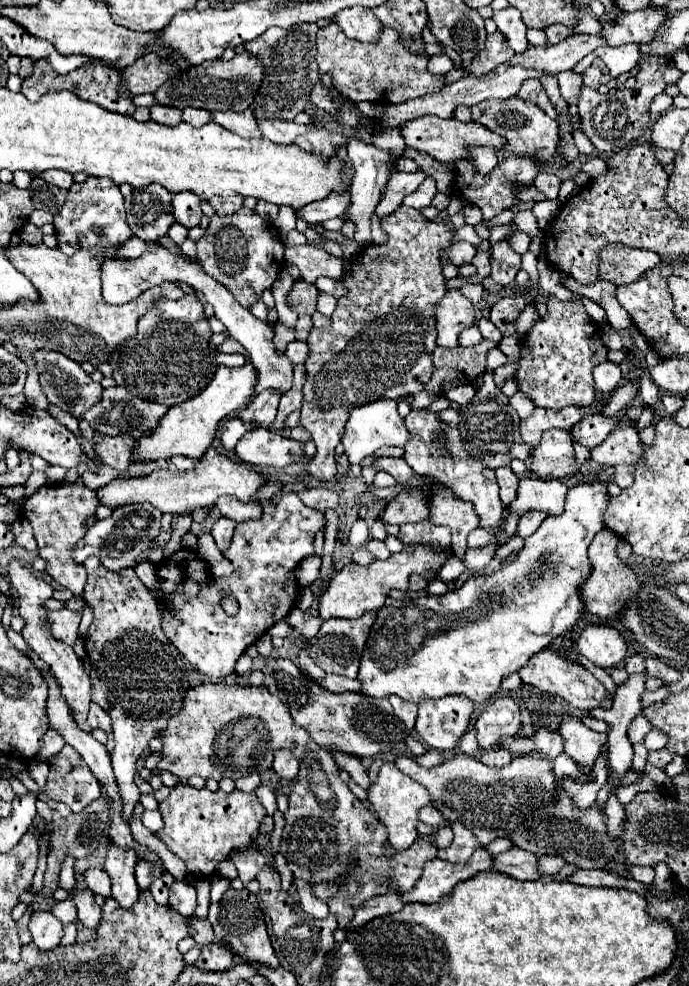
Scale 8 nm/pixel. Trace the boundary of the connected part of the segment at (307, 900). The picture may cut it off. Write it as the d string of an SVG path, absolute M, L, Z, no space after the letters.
M296 879L296 885L298 885L298 893L300 893L300 901L304 901L304 911L312 917L326 917L328 915L328 905L322 903L322 901L316 901L310 891L308 891L308 883L302 881L302 879Z

